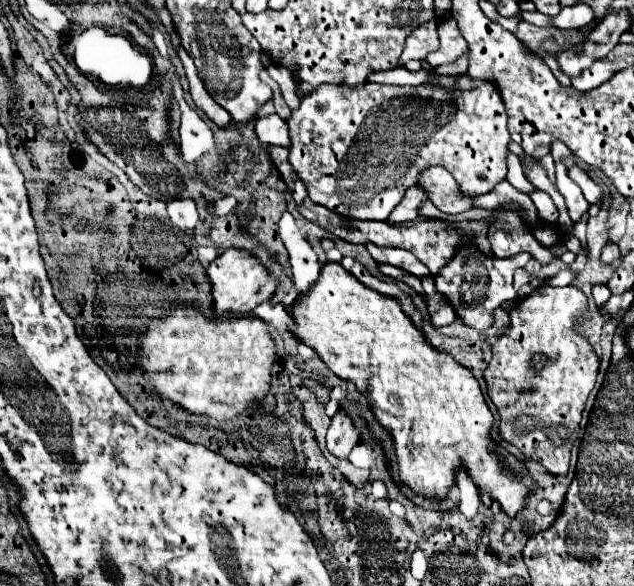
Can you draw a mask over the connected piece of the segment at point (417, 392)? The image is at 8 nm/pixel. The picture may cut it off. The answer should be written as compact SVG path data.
M325 263L319 281L309 289L309 293L295 301L289 313L295 319L293 333L317 351L319 359L331 369L331 373L343 381L355 383L357 391L369 399L369 407L375 411L373 417L393 439L399 463L399 481L415 495L443 501L455 485L457 471L465 469L481 497L489 497L499 503L509 517L517 517L517 513L525 509L525 499L537 485L527 473L525 461L507 451L499 451L499 445L491 439L489 433L493 427L493 415L483 399L477 379L449 353L441 353L431 347L395 299L365 287L349 271L345 271L341 263Z

